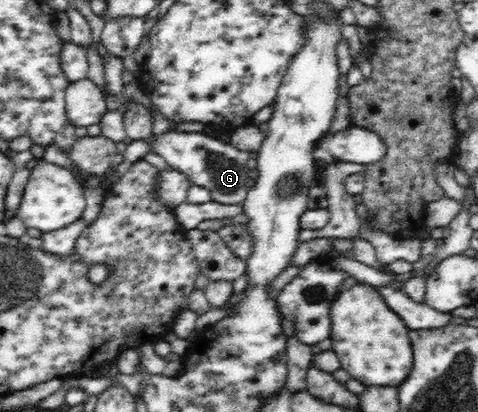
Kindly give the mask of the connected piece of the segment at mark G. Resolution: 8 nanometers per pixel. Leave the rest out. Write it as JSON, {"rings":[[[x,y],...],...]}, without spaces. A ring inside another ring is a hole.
{"rings":[[[168,131],[149,142],[140,139],[127,146],[121,146],[124,161],[117,166],[114,175],[122,177],[137,160],[143,160],[149,150],[157,152],[171,169],[177,169],[187,175],[191,184],[207,188],[215,202],[241,204],[247,196],[247,191],[254,185],[255,152],[239,150],[237,146],[223,144],[211,136],[197,132]]]}

